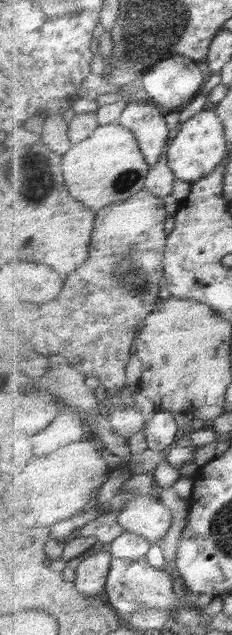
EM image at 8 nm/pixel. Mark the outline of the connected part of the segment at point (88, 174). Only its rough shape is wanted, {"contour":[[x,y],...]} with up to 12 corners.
{"contour":[[101,125],[63,161],[72,195],[98,211],[146,190],[135,131]]}

